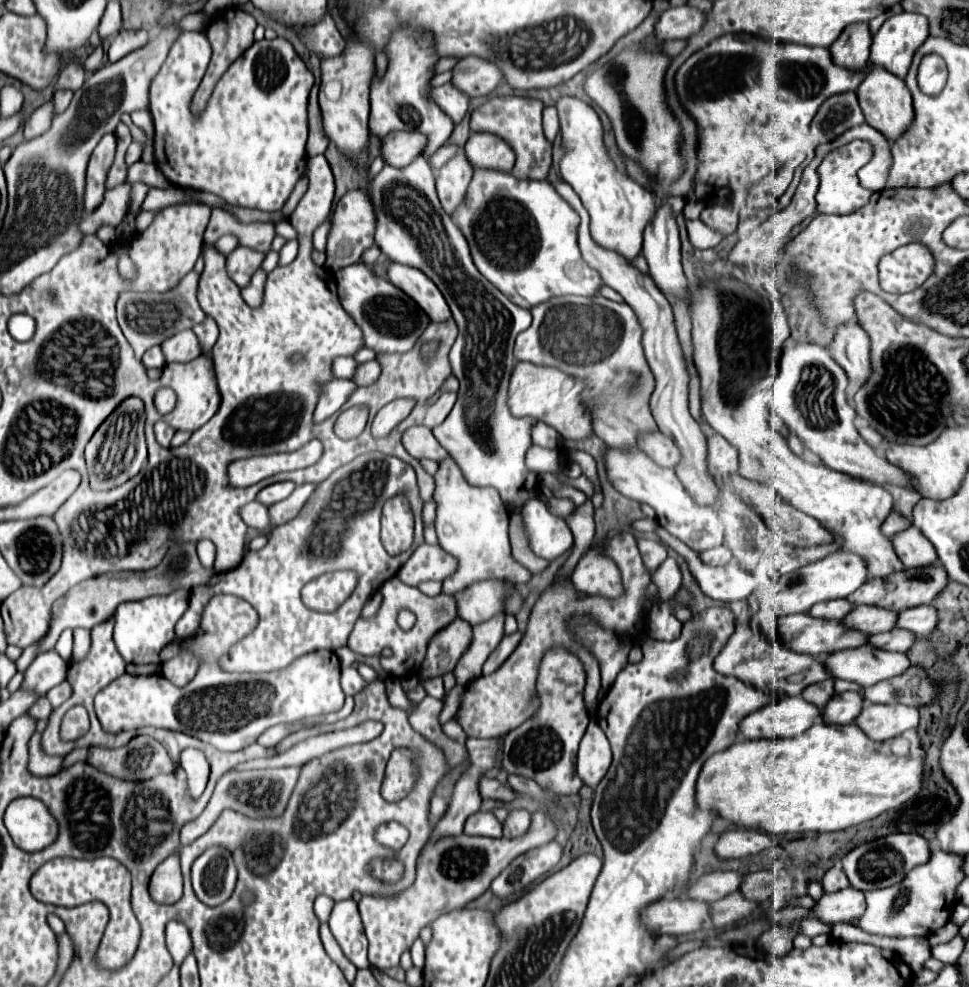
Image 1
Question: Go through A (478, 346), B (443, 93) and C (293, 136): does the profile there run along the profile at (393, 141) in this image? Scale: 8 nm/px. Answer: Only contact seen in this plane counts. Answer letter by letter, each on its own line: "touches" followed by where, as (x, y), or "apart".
A: touches (404, 165)
B: apart
C: apart

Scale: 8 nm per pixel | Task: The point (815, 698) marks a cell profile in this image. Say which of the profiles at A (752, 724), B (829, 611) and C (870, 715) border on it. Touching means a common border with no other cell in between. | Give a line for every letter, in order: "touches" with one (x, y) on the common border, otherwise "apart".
A: touches (810, 703)
B: apart
C: apart

